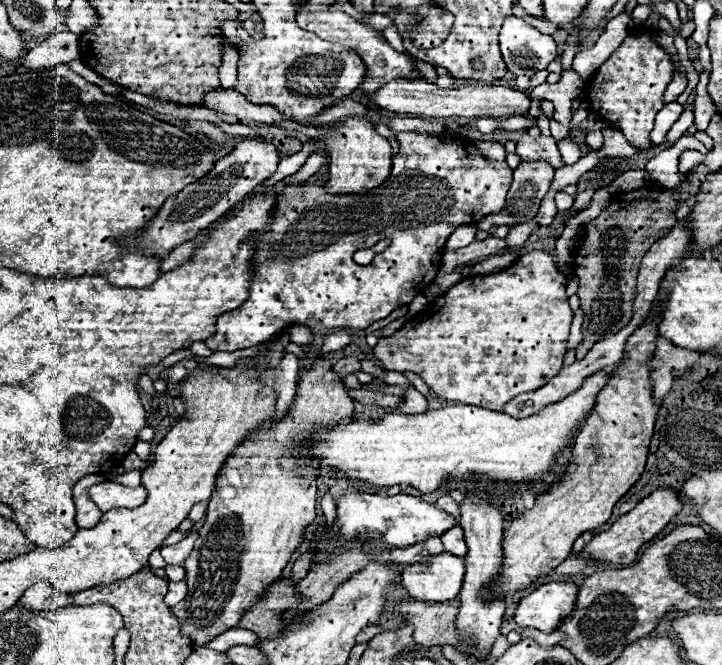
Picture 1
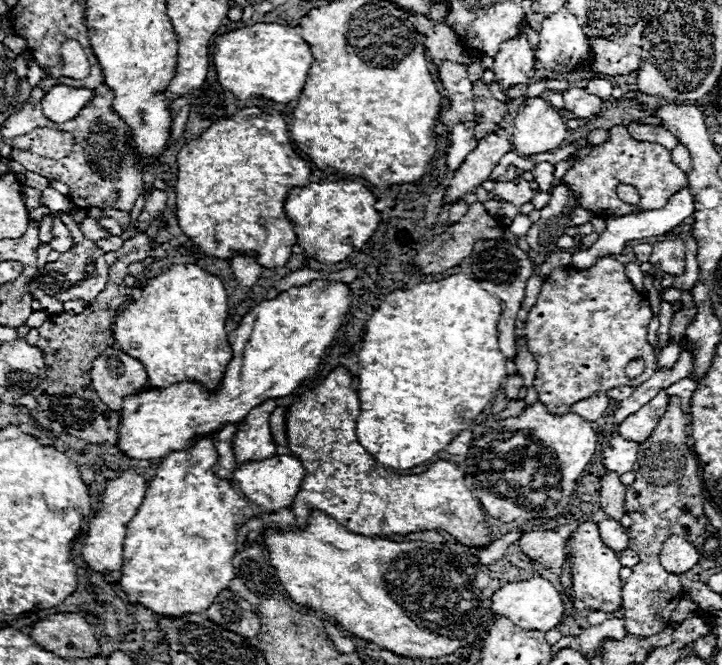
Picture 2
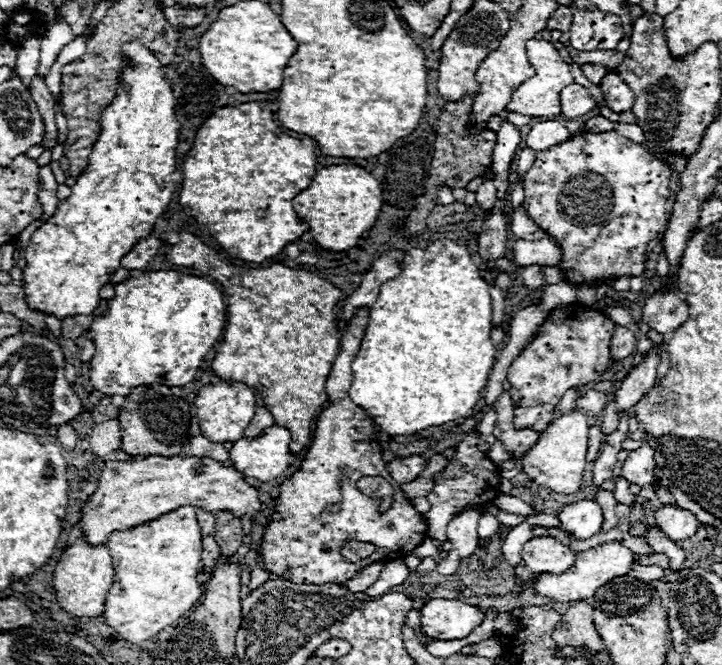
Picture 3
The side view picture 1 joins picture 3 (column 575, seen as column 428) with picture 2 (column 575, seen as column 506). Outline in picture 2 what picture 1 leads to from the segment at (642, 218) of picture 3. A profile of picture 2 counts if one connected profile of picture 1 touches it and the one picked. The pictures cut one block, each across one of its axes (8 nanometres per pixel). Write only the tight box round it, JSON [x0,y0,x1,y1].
[564,126,688,216]

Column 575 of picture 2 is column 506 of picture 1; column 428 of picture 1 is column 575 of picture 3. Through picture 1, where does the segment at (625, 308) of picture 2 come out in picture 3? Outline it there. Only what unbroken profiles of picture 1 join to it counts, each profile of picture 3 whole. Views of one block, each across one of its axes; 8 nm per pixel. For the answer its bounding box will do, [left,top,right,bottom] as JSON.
[508,302,616,432]

